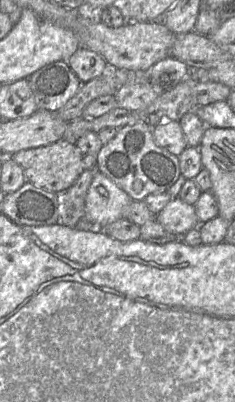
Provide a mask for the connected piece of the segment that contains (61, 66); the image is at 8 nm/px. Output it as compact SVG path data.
M66 61L45 65L28 78L38 109L57 112L79 90L82 83Z

